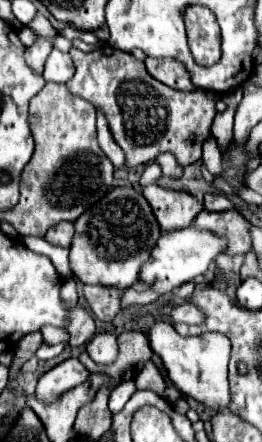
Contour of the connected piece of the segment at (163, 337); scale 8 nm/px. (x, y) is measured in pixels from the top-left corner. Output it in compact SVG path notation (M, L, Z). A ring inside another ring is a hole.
M154 322L148 332L152 350L162 358L170 380L176 388L204 404L214 412L224 412L230 404L228 386L228 360L230 360L230 340L224 334L200 334L200 336L180 336L170 322Z

